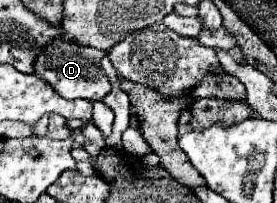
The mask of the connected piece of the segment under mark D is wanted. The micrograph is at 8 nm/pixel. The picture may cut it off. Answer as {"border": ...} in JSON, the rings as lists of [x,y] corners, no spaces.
{"border":[[[64,37],[52,39],[34,59],[34,75],[46,81],[58,95],[66,99],[88,99],[88,101],[98,101],[104,95],[110,93],[110,81],[100,67],[100,59],[106,53],[94,47],[86,45],[76,45],[74,41],[66,41]]]}

